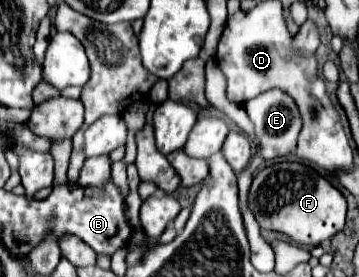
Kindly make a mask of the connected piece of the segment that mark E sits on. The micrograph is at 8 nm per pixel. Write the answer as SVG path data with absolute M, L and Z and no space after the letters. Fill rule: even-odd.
M279 89L265 91L263 95L247 101L245 111L255 125L255 137L259 141L259 151L261 151L263 159L283 157L295 149L297 135L301 131L301 117L299 117L299 111L297 111L293 99L287 93L281 93Z

